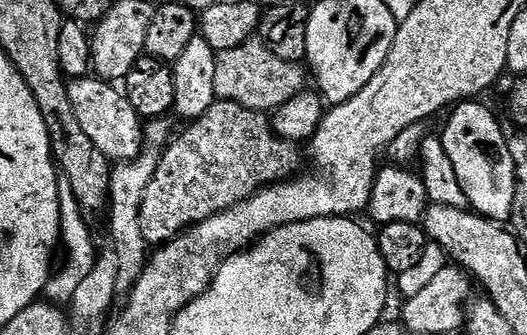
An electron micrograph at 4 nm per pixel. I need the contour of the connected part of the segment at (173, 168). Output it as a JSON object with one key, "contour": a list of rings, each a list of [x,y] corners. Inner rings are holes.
{"contour":[[[215,100],[208,111],[197,121],[185,126],[182,134],[175,136],[166,145],[159,159],[159,166],[152,181],[144,192],[140,206],[140,228],[147,246],[165,245],[196,223],[232,207],[236,203],[248,200],[259,189],[287,180],[295,172],[299,146],[274,134],[271,118],[255,109],[240,107],[240,103]]]}

